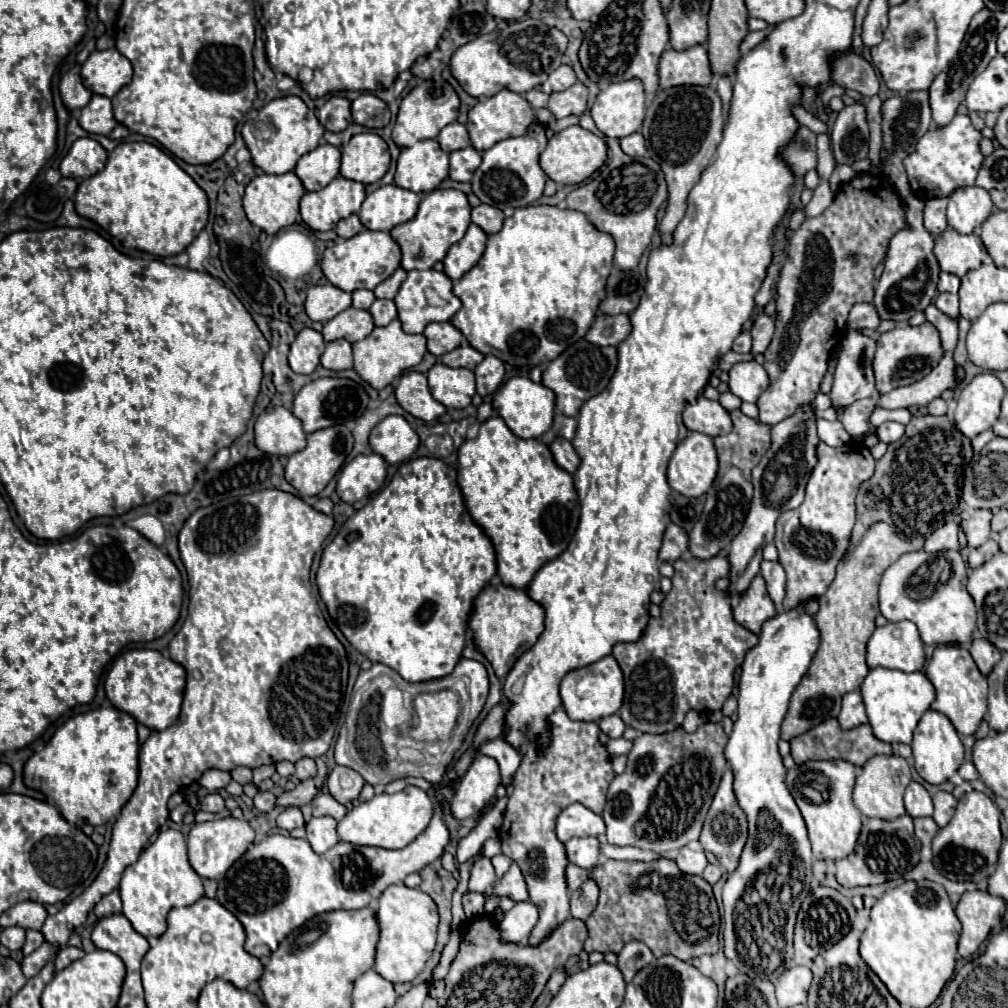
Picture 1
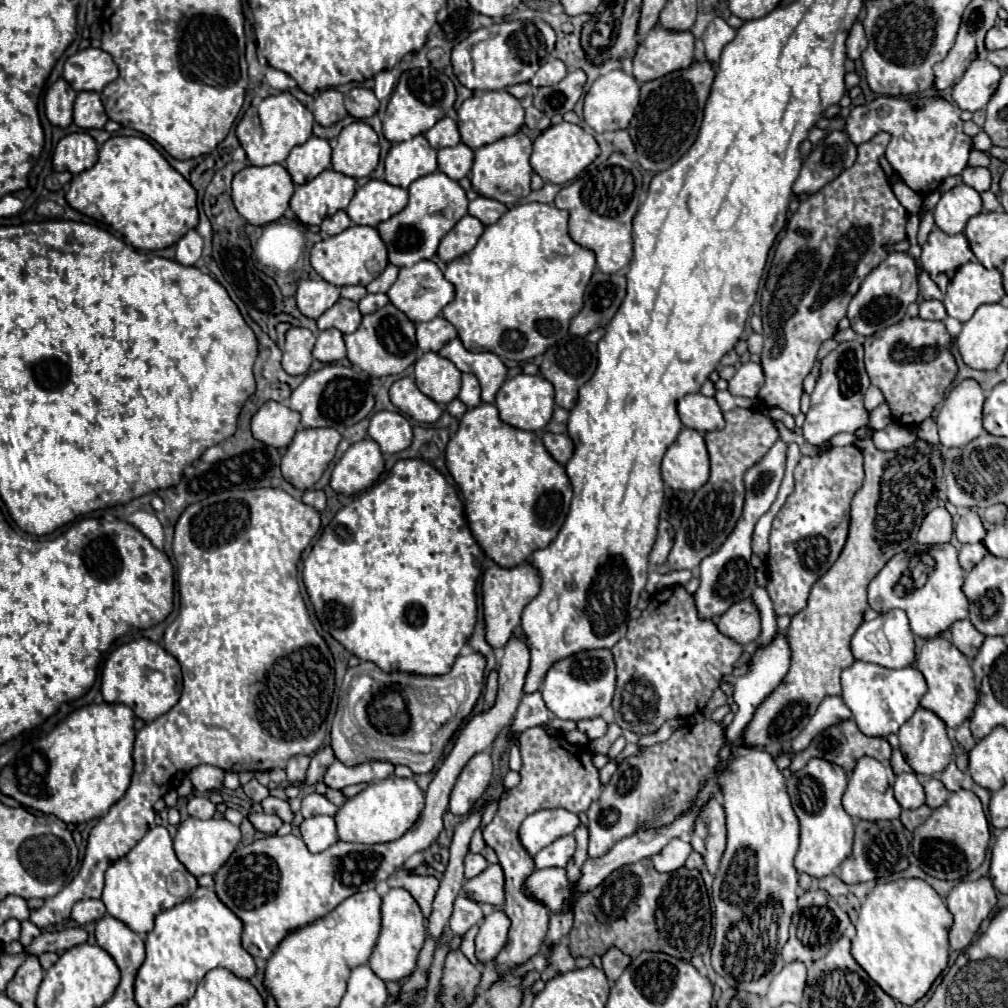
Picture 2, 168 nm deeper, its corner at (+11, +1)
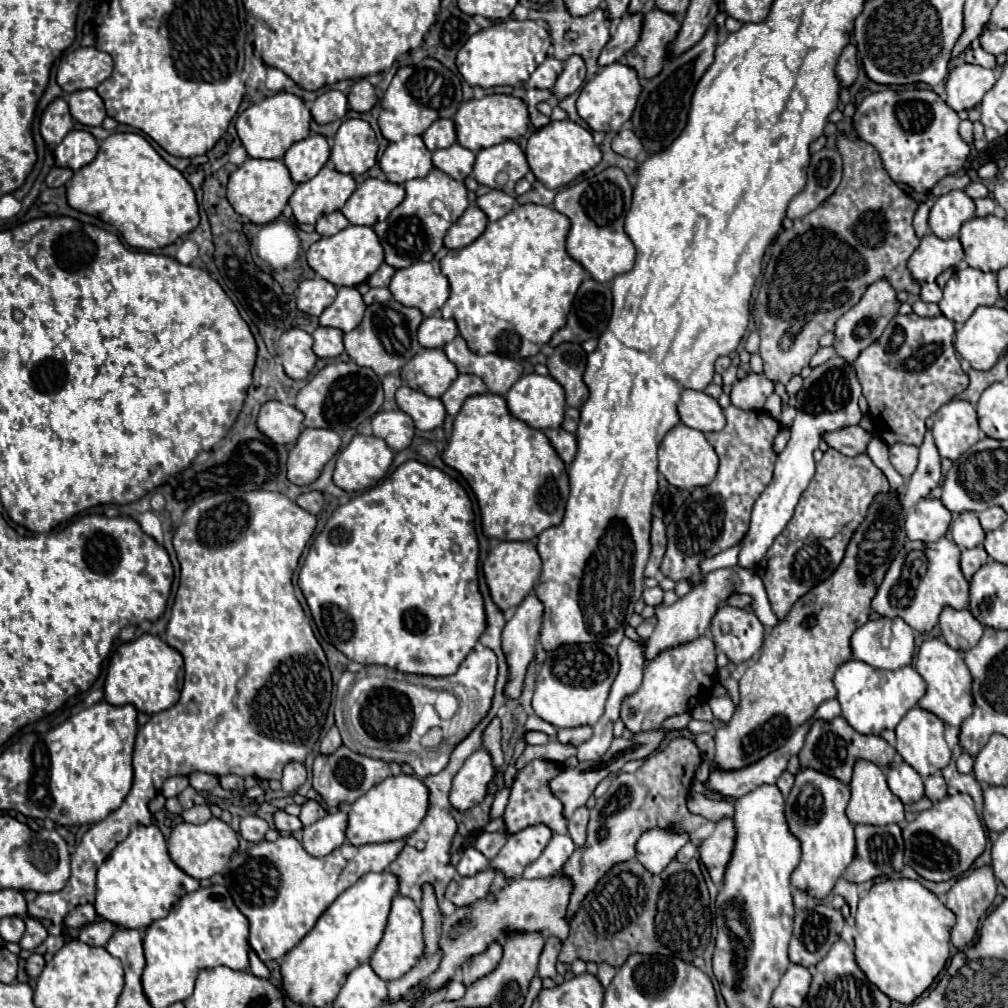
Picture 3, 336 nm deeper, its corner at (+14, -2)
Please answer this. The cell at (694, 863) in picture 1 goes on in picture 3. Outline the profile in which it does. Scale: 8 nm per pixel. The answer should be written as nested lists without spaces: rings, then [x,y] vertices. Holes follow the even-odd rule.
[[[647,829],[635,843],[635,857],[647,871],[663,871],[677,851],[689,841],[689,835],[673,835],[663,829]]]

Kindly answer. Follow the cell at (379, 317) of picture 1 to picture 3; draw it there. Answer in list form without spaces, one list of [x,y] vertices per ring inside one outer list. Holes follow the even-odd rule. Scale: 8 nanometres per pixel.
[[[375,287],[375,289],[369,289],[365,295],[363,295],[365,303],[371,305],[371,303],[377,303],[377,301],[389,301],[391,299],[391,291],[387,287]]]

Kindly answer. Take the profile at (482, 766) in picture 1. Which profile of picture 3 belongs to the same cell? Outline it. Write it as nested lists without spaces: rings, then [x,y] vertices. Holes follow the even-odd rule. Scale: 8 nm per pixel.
[[[477,749],[459,769],[453,779],[449,801],[455,809],[467,811],[481,803],[487,795],[487,785],[495,779],[497,771],[493,767],[493,759],[489,751]]]

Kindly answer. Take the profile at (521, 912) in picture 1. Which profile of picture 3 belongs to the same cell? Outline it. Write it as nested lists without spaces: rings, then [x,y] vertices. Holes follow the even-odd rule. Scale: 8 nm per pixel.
[[[491,943],[489,951],[485,951],[485,955],[477,955],[477,959],[469,959],[469,963],[465,963],[463,971],[461,971],[461,981],[463,985],[471,985],[475,981],[479,981],[481,977],[489,975],[501,961],[501,945],[499,943]]]

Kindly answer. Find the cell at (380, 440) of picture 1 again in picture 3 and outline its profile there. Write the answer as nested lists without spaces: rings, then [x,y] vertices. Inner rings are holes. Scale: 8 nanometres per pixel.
[[[379,411],[373,417],[371,427],[373,427],[373,435],[385,439],[387,445],[395,451],[409,447],[415,435],[413,419],[403,411]]]

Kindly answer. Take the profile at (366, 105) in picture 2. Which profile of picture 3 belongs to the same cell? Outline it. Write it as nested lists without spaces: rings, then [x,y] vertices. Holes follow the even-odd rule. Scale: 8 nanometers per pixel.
[[[361,79],[353,85],[351,93],[347,95],[349,99],[349,105],[353,111],[357,113],[365,113],[369,111],[375,103],[377,103],[377,95],[375,95],[375,87],[367,81],[367,79]]]

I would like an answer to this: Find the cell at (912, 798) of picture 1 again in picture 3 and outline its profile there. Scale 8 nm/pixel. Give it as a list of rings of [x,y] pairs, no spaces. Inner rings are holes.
[[[897,761],[891,765],[887,785],[903,803],[913,803],[923,797],[923,779],[905,761]]]

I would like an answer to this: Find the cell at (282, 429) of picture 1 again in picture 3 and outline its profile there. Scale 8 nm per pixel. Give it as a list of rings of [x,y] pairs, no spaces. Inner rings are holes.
[[[267,401],[259,411],[257,425],[275,443],[291,445],[297,441],[303,429],[303,417],[305,415],[297,411],[293,405],[287,405],[281,401]]]

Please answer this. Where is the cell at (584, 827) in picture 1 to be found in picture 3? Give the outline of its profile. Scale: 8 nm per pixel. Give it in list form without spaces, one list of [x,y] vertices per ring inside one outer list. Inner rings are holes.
[[[545,825],[527,827],[509,837],[509,841],[501,847],[501,851],[489,861],[491,869],[501,873],[505,879],[521,877],[523,869],[541,855],[545,843],[551,839],[551,831]]]

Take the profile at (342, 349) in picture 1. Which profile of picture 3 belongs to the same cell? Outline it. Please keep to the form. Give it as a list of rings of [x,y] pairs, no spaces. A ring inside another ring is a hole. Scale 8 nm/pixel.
[[[317,327],[313,331],[313,351],[317,357],[337,357],[343,353],[343,331],[333,327]]]

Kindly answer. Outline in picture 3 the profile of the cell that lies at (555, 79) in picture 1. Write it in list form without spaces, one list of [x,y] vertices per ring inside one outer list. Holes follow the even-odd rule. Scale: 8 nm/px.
[[[547,57],[545,63],[541,63],[537,71],[533,71],[533,75],[529,77],[529,85],[537,89],[551,89],[561,71],[563,71],[563,63],[557,61],[555,57]]]

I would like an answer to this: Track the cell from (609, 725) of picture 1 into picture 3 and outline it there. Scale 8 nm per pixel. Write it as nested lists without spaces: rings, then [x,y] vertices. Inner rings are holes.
[[[585,725],[585,727],[575,727],[575,729],[559,729],[555,739],[557,739],[559,743],[565,743],[565,745],[573,745],[573,747],[577,747],[577,745],[585,743],[585,741],[589,739],[589,735],[593,735],[593,729]]]

